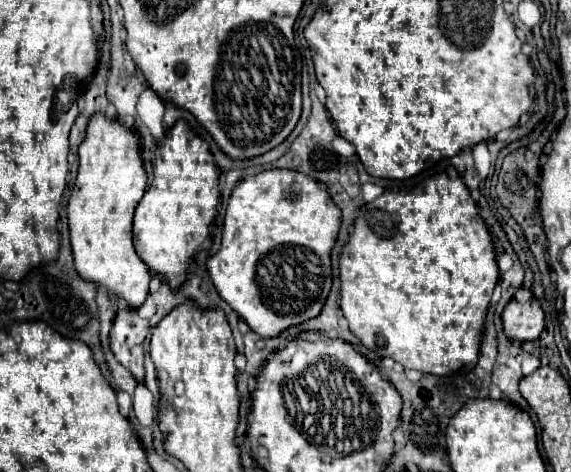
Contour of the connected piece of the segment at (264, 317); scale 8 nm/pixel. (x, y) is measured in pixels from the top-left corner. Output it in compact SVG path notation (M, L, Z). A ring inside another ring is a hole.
M271 168L251 178L241 180L227 204L223 234L219 250L207 258L207 270L223 300L251 326L259 336L277 336L281 330L315 318L331 290L331 248L337 240L341 222L341 210L331 200L327 190L311 180L311 176L287 170Z

